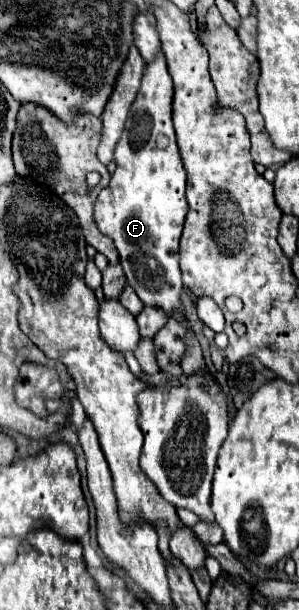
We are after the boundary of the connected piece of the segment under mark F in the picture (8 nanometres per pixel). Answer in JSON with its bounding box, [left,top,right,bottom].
[94,52,188,312]

